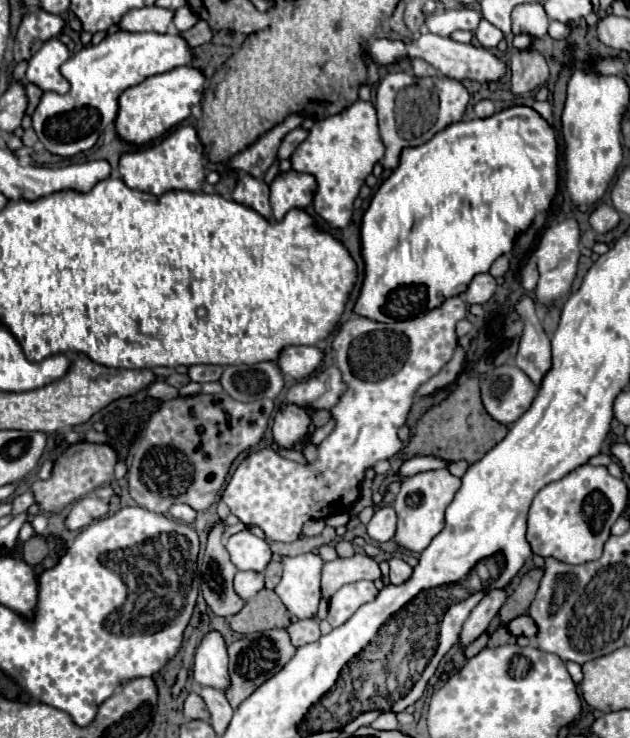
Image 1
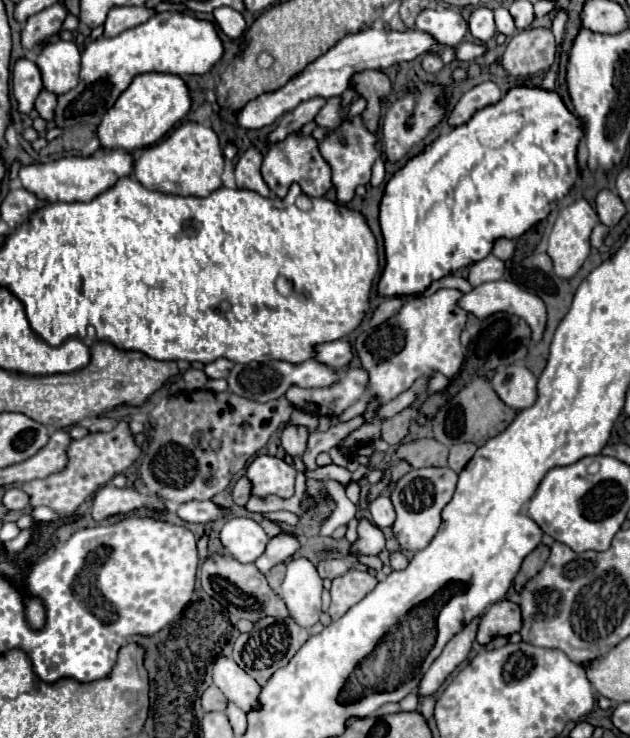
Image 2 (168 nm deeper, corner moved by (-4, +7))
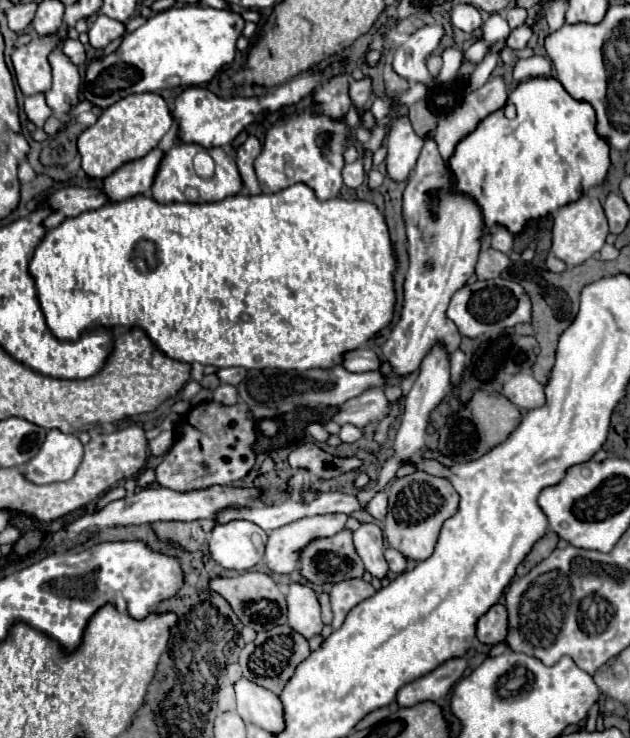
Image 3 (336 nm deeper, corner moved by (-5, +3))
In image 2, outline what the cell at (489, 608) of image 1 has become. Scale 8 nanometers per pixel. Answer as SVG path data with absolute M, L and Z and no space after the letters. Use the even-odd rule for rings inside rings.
M480 616L474 618L470 624L466 624L448 644L446 648L442 650L442 654L434 660L434 664L430 666L430 670L424 674L418 690L422 696L430 696L434 694L442 684L444 680L448 678L448 674L468 658L470 654L470 648L472 648L472 642L476 638L476 630L478 630L478 622L480 622Z

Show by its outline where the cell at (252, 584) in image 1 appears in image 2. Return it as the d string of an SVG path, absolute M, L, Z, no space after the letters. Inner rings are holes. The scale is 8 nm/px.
M280 534L280 536L276 536L276 538L272 538L272 540L268 542L266 552L264 552L254 564L256 564L256 568L258 568L262 574L266 574L274 564L284 562L284 560L290 560L298 548L300 548L300 544L298 544L292 536Z

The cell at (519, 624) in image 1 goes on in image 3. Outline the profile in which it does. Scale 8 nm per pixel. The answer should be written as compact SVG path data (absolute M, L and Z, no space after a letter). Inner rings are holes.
M495 604L489 608L487 614L479 618L477 624L477 638L483 644L497 644L503 642L507 636L507 610L503 604Z

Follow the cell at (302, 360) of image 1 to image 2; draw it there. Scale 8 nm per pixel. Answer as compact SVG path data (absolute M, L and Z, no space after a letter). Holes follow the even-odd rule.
M332 340L332 342L324 342L324 344L316 344L314 352L316 352L314 358L320 364L326 364L334 370L346 368L348 362L352 360L352 350L346 340Z

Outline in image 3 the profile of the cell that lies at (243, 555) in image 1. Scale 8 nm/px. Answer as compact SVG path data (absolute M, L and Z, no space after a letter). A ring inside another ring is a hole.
M249 520L217 524L209 532L209 554L223 568L251 570L265 555L268 532Z

